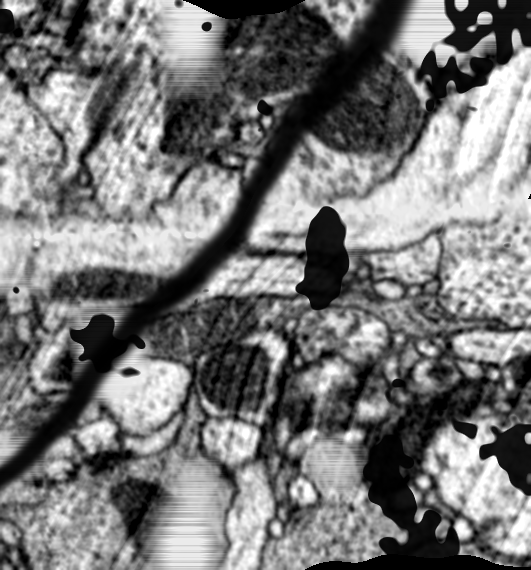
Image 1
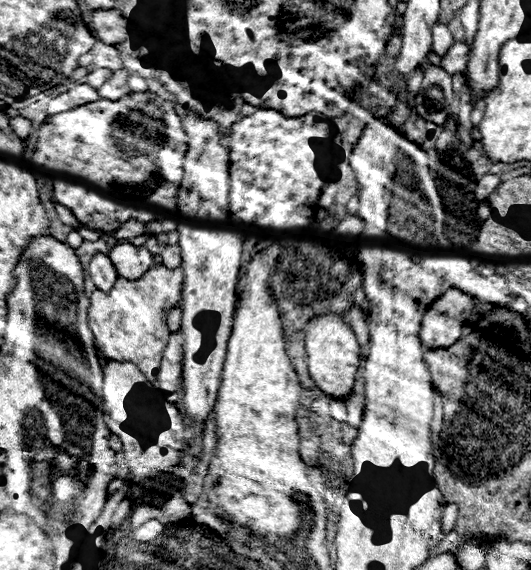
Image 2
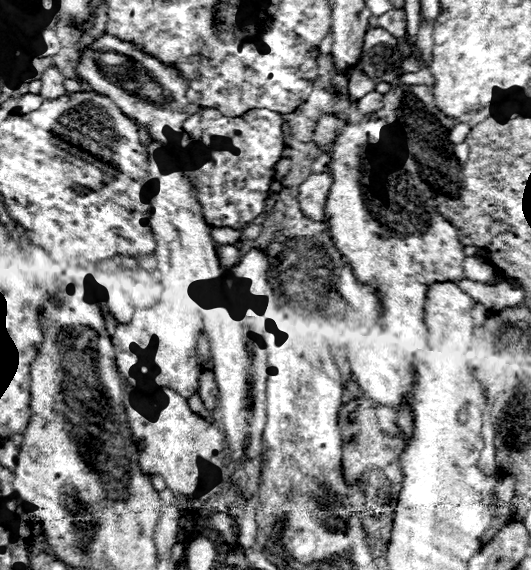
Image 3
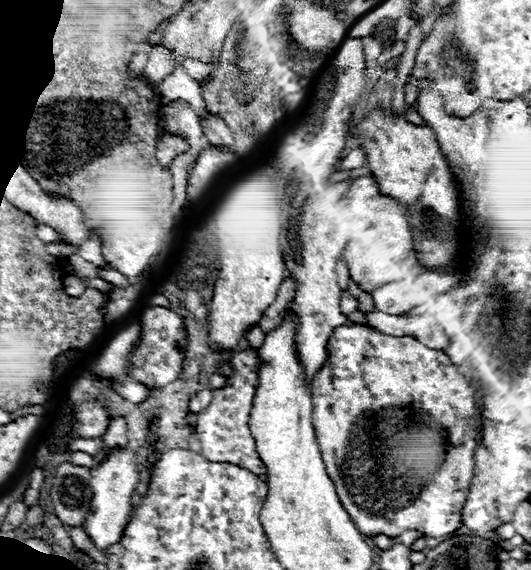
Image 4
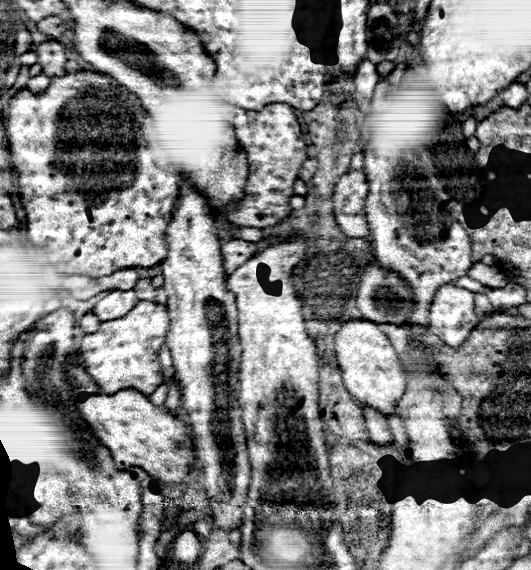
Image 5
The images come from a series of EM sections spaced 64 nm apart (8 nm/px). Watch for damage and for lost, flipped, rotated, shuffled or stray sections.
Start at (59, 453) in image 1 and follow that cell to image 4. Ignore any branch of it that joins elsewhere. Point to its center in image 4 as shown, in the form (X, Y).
(179, 85)

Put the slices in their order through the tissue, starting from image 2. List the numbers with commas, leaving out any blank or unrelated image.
2, 3, 5, 4, 1

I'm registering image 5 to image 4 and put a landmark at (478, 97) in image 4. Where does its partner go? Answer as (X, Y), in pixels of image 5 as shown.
(82, 505)

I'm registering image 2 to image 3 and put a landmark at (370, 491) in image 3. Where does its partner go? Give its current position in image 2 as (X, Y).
(330, 481)

